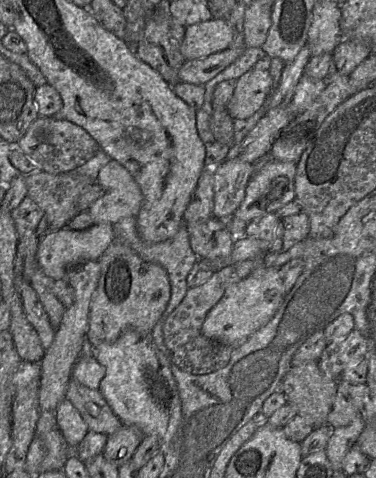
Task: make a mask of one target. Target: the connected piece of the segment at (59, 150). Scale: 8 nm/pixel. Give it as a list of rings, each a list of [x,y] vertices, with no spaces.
[[[38,117],[16,144],[39,169],[50,174],[71,172],[87,163],[98,151],[99,145],[82,127],[55,117]]]

